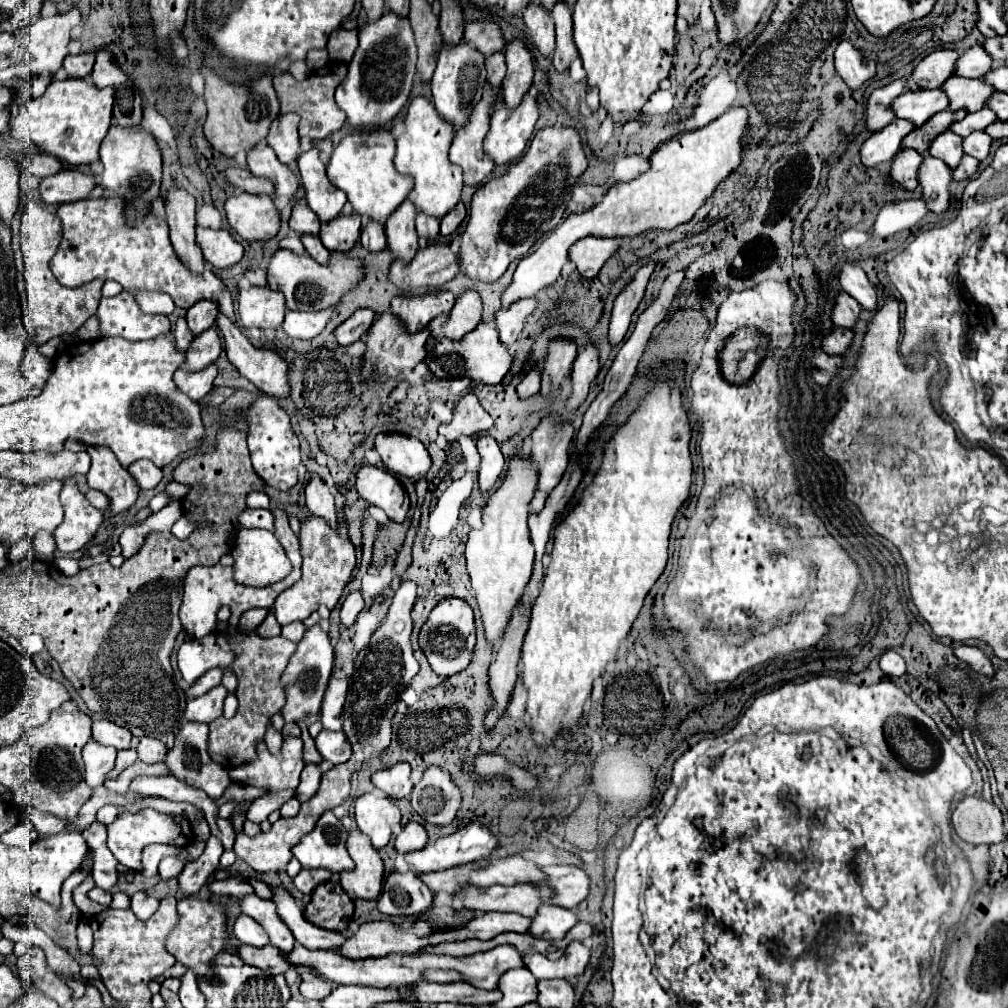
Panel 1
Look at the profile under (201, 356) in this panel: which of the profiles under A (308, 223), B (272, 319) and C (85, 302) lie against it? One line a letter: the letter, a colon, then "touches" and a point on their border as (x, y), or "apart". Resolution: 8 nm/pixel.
A: apart
B: apart
C: apart

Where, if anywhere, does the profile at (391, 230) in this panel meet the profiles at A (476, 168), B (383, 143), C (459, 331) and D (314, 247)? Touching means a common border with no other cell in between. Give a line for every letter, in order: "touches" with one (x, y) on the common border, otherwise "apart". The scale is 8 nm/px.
A: apart
B: touches (395, 208)
C: apart
D: apart

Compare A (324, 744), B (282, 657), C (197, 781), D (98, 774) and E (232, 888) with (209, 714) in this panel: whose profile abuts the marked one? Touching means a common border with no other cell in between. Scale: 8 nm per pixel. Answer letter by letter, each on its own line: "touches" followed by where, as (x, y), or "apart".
A: apart
B: touches (214, 719)
C: touches (197, 722)
D: apart
E: apart

